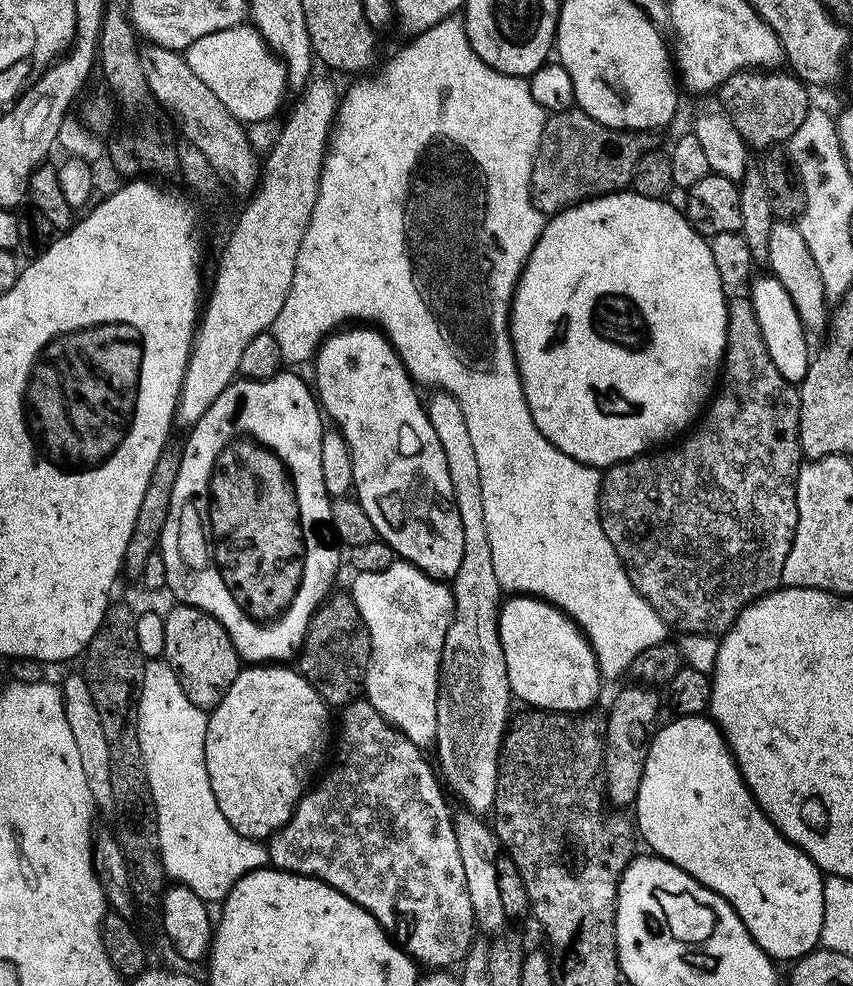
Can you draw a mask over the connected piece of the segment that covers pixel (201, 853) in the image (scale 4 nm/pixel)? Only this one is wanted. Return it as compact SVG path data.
M149 659L140 687L138 738L156 807L164 871L205 902L223 902L238 878L265 867L269 859L267 847L238 834L214 802L204 761L207 725L205 709L186 698L167 660Z

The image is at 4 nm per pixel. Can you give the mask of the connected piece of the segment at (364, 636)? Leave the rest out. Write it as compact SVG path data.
M329 595L312 615L307 638L298 654L299 671L318 691L329 706L347 706L361 691L364 676L368 672L368 657L372 650L370 634L364 625L362 614L351 595Z

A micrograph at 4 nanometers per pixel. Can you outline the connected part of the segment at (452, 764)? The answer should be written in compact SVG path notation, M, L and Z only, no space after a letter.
M436 390L431 393L433 396L426 400L430 426L434 426L434 434L438 434L438 442L442 446L442 454L446 454L446 470L450 470L450 486L454 486L454 502L458 506L458 518L462 518L462 566L458 566L458 574L450 581L452 589L452 621L446 632L446 642L442 646L442 658L440 659L440 677L438 678L438 702L436 703L436 738L434 749L436 756L440 759L438 772L446 785L447 791L452 792L465 804L467 811L472 814L486 814L492 812L492 803L496 801L496 779L500 773L500 745L504 742L504 734L510 719L508 703L513 703L514 697L510 690L510 682L506 678L506 658L502 658L502 644L498 638L498 618L500 617L500 605L502 603L502 589L498 578L494 575L494 558L490 558L490 538L486 535L486 514L482 514L482 477L478 475L478 457L474 455L474 445L470 438L470 429L466 427L466 414L462 414L462 406L443 390Z

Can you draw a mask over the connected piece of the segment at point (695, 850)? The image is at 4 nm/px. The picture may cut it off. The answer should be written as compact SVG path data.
M676 716L672 718L669 724L661 723L657 727L652 743L648 745L648 757L646 766L642 774L640 789L636 795L634 805L634 824L644 835L644 840L649 844L651 851L660 856L663 860L668 860L674 866L678 866L686 874L690 874L699 884L705 884L711 892L716 892L727 904L742 918L746 930L758 942L758 946L765 954L771 956L773 961L788 960L795 962L802 957L807 956L809 952L816 951L820 944L820 935L822 934L822 922L824 921L824 881L825 877L820 871L820 867L813 862L803 850L794 846L781 834L777 828L772 825L770 818L764 811L756 805L756 799L752 796L752 791L746 786L742 774L736 765L736 759L732 757L732 752L728 748L728 743L724 741L724 736L720 733L720 728L716 721L703 716Z

